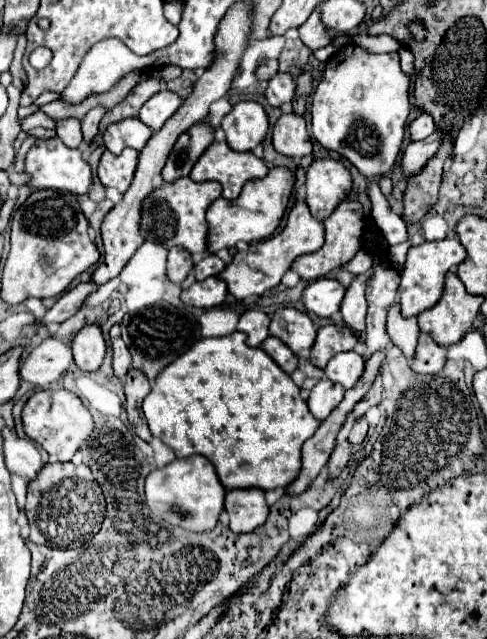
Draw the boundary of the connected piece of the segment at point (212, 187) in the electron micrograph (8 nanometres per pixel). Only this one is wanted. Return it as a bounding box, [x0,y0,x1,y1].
[142,177,222,253]

